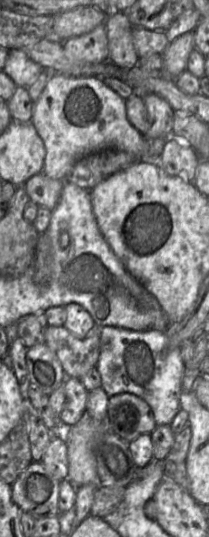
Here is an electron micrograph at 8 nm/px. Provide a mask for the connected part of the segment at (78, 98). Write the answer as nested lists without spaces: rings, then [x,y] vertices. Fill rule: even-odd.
[[[52,74],[33,108],[31,120],[42,138],[46,156],[42,173],[66,180],[82,157],[104,149],[118,149],[146,159],[149,140],[128,120],[126,100],[96,76]]]

